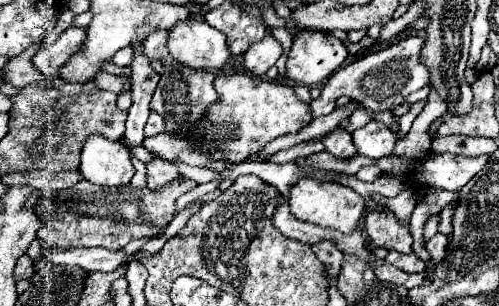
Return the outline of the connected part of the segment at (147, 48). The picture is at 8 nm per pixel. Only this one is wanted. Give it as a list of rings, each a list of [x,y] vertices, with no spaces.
[[[154,30],[154,32],[150,32],[148,38],[144,40],[144,54],[150,60],[158,58],[164,64],[170,64],[172,58],[170,58],[170,52],[166,48],[166,42],[168,42],[168,30]]]

